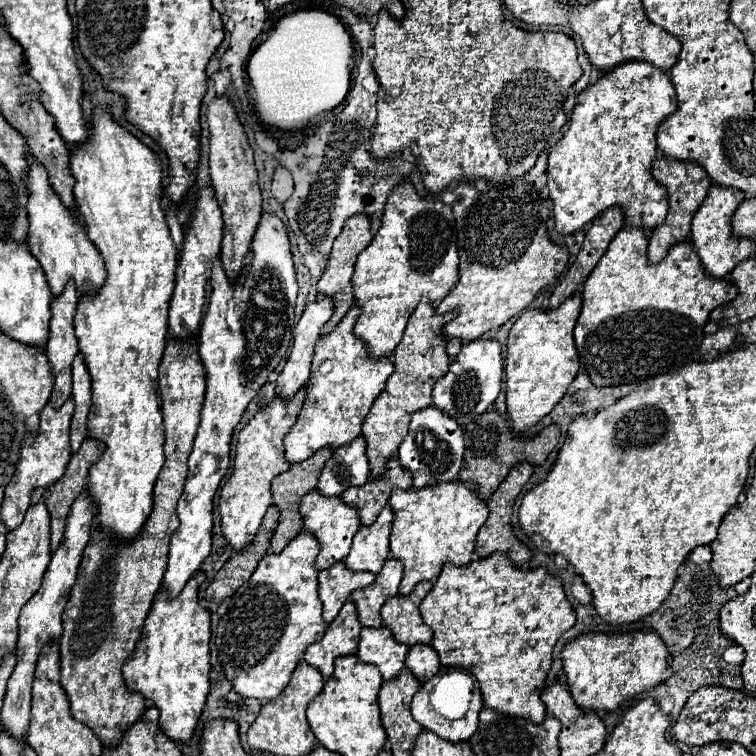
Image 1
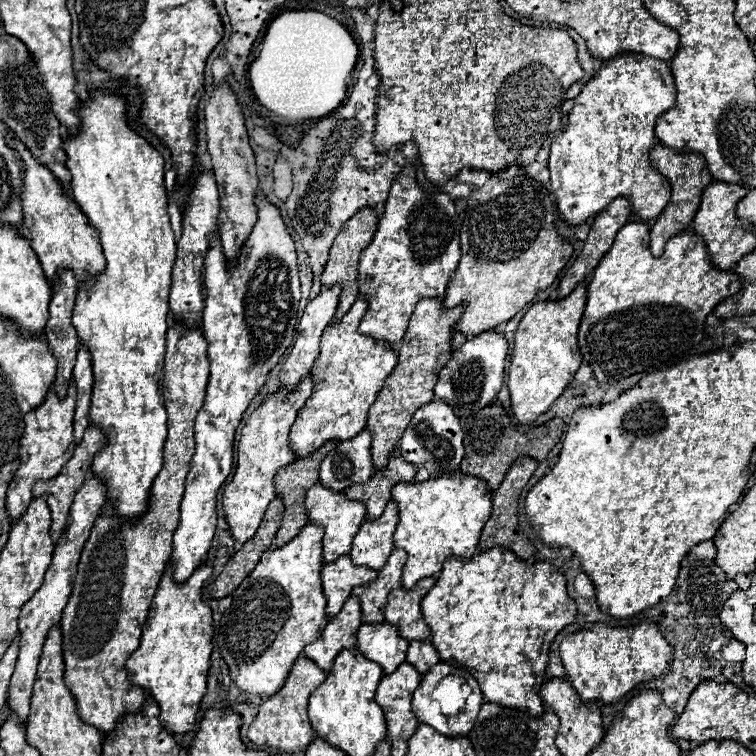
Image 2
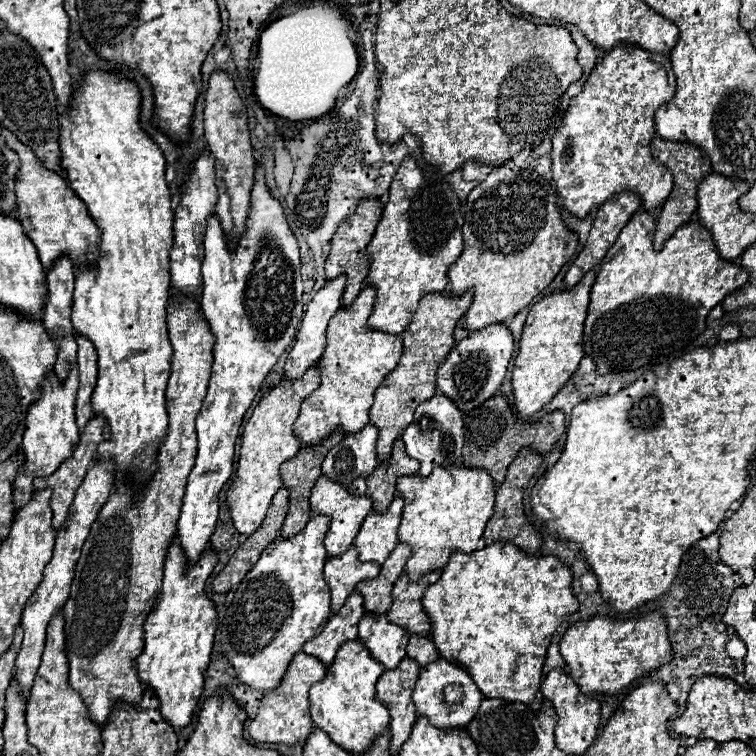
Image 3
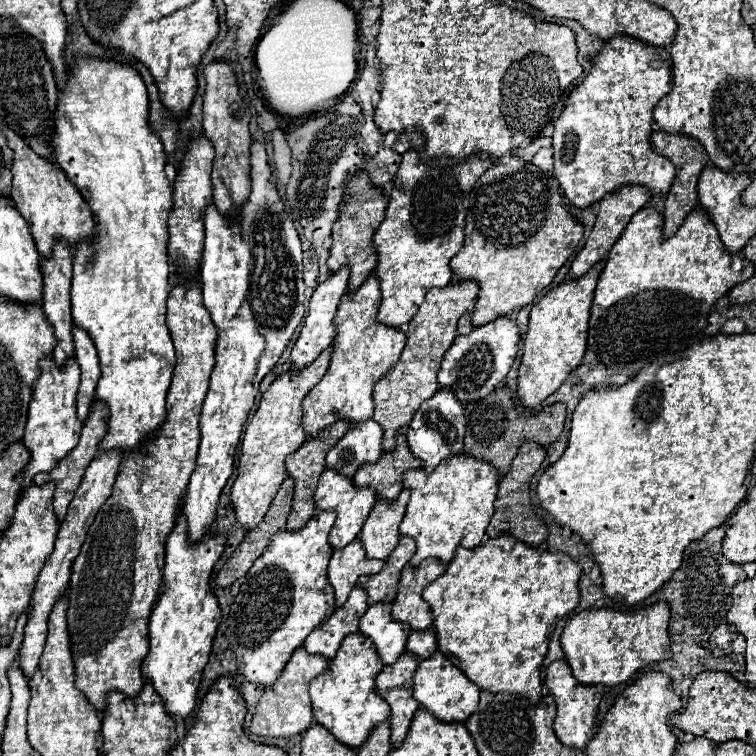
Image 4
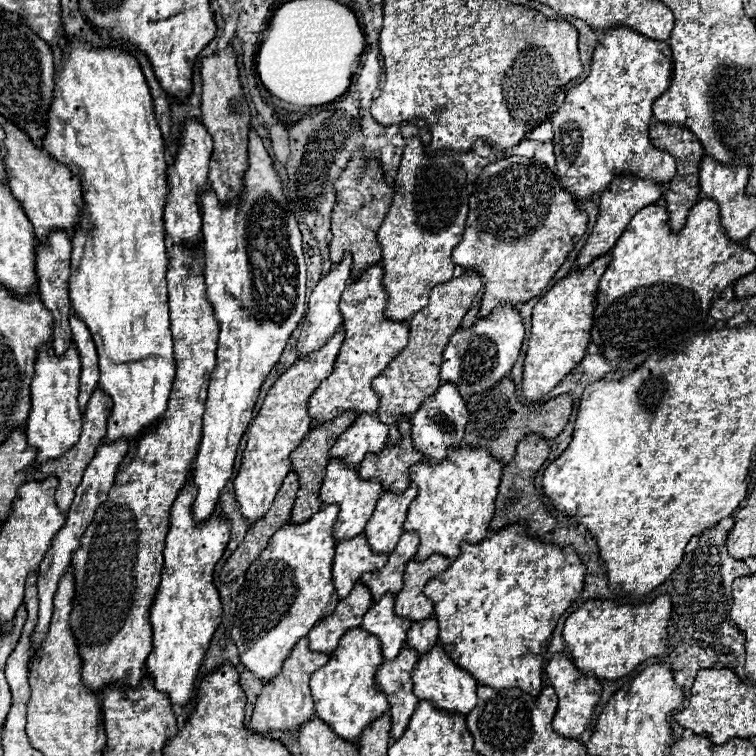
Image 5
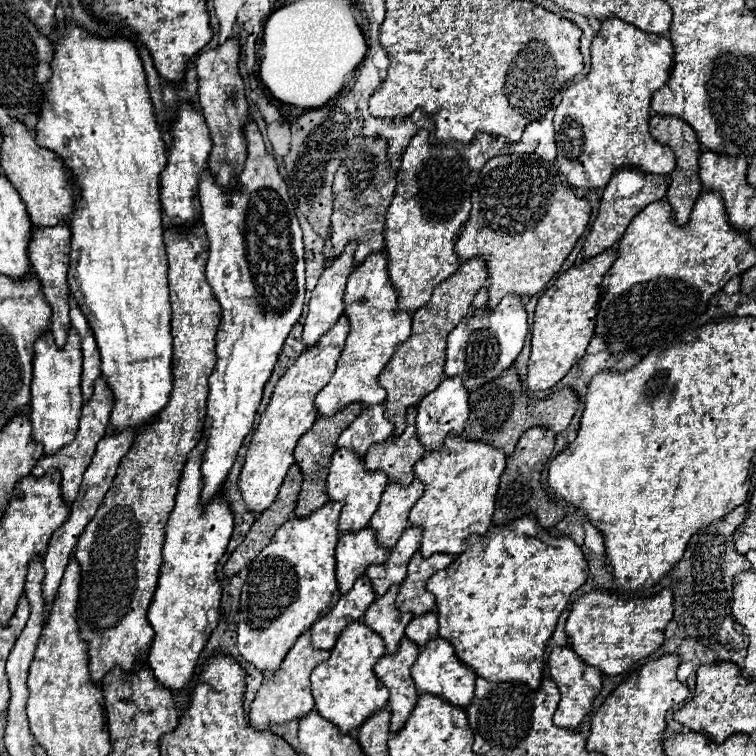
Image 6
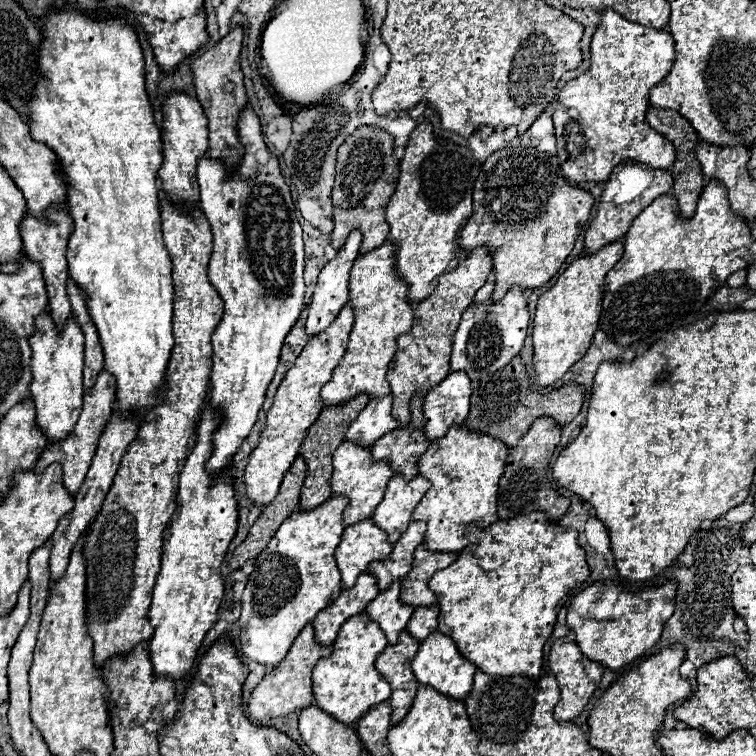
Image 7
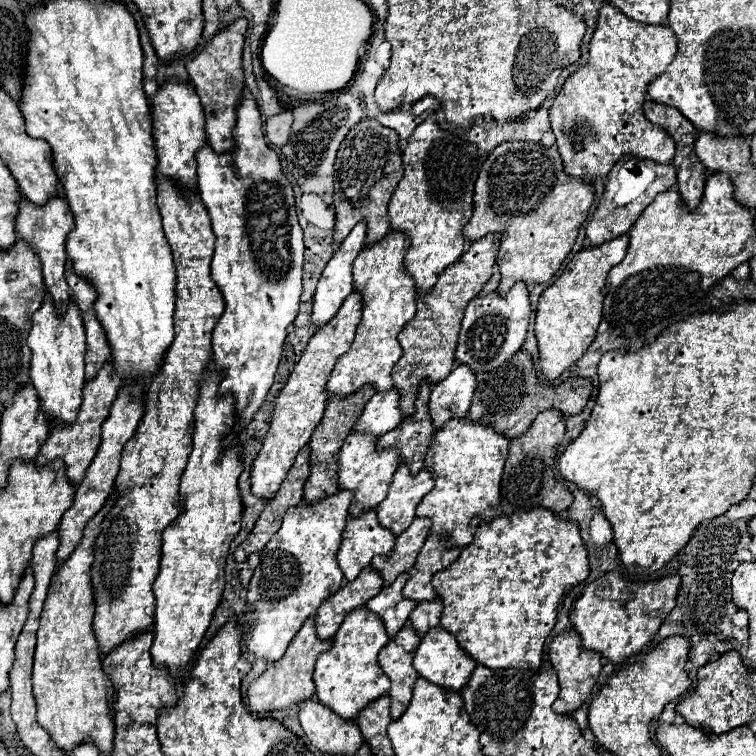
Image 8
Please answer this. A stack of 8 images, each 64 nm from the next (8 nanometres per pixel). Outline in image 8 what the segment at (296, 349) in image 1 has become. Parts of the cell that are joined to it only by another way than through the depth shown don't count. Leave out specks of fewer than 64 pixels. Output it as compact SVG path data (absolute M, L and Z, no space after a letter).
M360 220L352 228L352 232L342 240L340 248L334 252L334 256L330 258L330 262L326 264L320 276L316 296L314 296L312 324L324 326L330 318L334 318L334 314L338 312L346 296L352 292L354 288L352 264L354 264L354 258L364 248L364 242L366 242L366 220Z

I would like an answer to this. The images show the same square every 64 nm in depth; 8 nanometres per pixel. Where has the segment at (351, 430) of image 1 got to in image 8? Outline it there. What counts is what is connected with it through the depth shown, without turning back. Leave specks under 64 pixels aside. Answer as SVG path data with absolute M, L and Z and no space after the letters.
M388 232L386 238L364 246L364 250L358 254L354 262L354 288L364 300L362 322L350 350L338 358L330 374L326 386L328 394L346 396L360 390L364 384L374 384L378 392L394 388L392 368L402 356L398 334L416 314L416 282L404 268L404 254L408 246L410 238L404 232Z

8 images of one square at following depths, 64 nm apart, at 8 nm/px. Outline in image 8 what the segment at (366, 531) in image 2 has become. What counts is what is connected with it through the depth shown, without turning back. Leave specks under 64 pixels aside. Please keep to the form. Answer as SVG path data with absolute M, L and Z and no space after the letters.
M400 464L394 480L390 484L388 496L378 504L376 514L382 526L390 528L396 534L406 530L416 516L420 500L434 488L432 474L424 468L418 474L410 474L408 464Z

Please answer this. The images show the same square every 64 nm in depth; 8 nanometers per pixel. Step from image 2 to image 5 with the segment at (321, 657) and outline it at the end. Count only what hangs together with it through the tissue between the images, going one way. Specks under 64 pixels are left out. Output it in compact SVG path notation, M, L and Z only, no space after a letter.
M356 582L352 592L338 602L336 610L330 616L322 618L320 624L316 624L310 630L308 634L310 650L332 654L338 646L338 640L344 636L344 632L360 626L364 614L372 604L374 602L368 586L362 582Z

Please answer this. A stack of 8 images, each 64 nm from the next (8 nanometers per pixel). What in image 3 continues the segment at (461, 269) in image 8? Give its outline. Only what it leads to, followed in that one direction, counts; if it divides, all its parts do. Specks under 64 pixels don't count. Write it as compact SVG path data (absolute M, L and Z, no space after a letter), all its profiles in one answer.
M466 290L460 296L448 294L426 294L416 314L412 316L412 322L408 324L404 338L404 350L398 366L384 378L384 382L378 386L374 394L374 404L370 408L370 422L378 426L380 436L376 442L378 460L390 458L392 444L400 434L406 430L406 426L412 422L412 414L418 408L420 402L430 400L436 394L436 370L442 366L450 350L454 348L454 328L458 320L466 314L466 310L472 304L472 290Z

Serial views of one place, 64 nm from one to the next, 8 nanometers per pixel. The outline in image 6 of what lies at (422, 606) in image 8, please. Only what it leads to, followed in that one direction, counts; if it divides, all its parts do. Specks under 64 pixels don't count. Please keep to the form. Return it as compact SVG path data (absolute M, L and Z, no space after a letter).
M430 610L426 614L414 616L412 622L406 626L406 638L416 642L418 646L424 646L436 632L438 632L436 610Z

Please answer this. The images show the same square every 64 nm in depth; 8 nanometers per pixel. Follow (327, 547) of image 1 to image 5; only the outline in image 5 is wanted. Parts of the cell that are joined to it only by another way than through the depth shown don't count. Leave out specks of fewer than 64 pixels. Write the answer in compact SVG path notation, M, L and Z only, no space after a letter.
M338 458L330 460L330 464L326 468L322 490L320 490L320 500L322 500L322 504L340 504L340 514L338 514L338 520L334 526L336 542L342 542L350 536L358 536L364 532L364 526L366 526L368 518L372 516L376 502L380 500L380 494L382 494L380 480L362 480L358 476L358 468L350 468L344 462L340 462Z

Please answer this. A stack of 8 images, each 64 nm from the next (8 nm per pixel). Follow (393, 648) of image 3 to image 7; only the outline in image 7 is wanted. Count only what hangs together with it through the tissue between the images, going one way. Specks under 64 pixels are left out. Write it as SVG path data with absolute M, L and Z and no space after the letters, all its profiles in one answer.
M398 578L392 582L392 586L384 592L380 592L372 602L366 606L366 614L380 624L384 630L388 644L394 646L398 640L398 634L406 628L410 614L414 612L414 606L400 602L400 586L404 578Z

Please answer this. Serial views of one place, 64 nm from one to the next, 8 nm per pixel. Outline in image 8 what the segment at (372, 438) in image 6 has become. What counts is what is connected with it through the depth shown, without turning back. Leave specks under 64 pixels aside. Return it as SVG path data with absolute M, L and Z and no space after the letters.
M396 388L388 392L376 392L370 402L366 404L360 420L354 426L354 432L368 432L374 436L382 436L394 426L402 422L402 410L400 410L400 394Z

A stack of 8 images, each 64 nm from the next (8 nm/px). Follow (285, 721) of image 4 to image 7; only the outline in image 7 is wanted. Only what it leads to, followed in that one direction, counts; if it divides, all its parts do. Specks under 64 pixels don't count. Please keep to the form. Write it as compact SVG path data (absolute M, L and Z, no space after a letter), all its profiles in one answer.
M310 624L302 628L302 632L296 636L292 648L288 650L286 658L272 670L266 672L266 676L260 680L260 684L254 686L250 702L248 702L248 714L250 720L256 724L264 724L268 718L286 716L290 712L296 712L298 708L306 708L314 702L312 694L312 668L316 662L324 656L330 656L332 646L320 646L314 638L314 630Z

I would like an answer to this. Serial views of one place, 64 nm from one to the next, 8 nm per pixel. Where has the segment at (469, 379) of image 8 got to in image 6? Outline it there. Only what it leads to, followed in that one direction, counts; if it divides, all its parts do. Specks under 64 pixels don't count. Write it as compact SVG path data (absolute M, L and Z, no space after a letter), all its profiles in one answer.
M450 376L434 392L426 394L426 398L422 398L422 402L418 404L418 416L416 416L418 438L426 450L436 450L442 446L448 434L456 436L462 434L466 418L468 418L468 390L464 388L460 376Z

